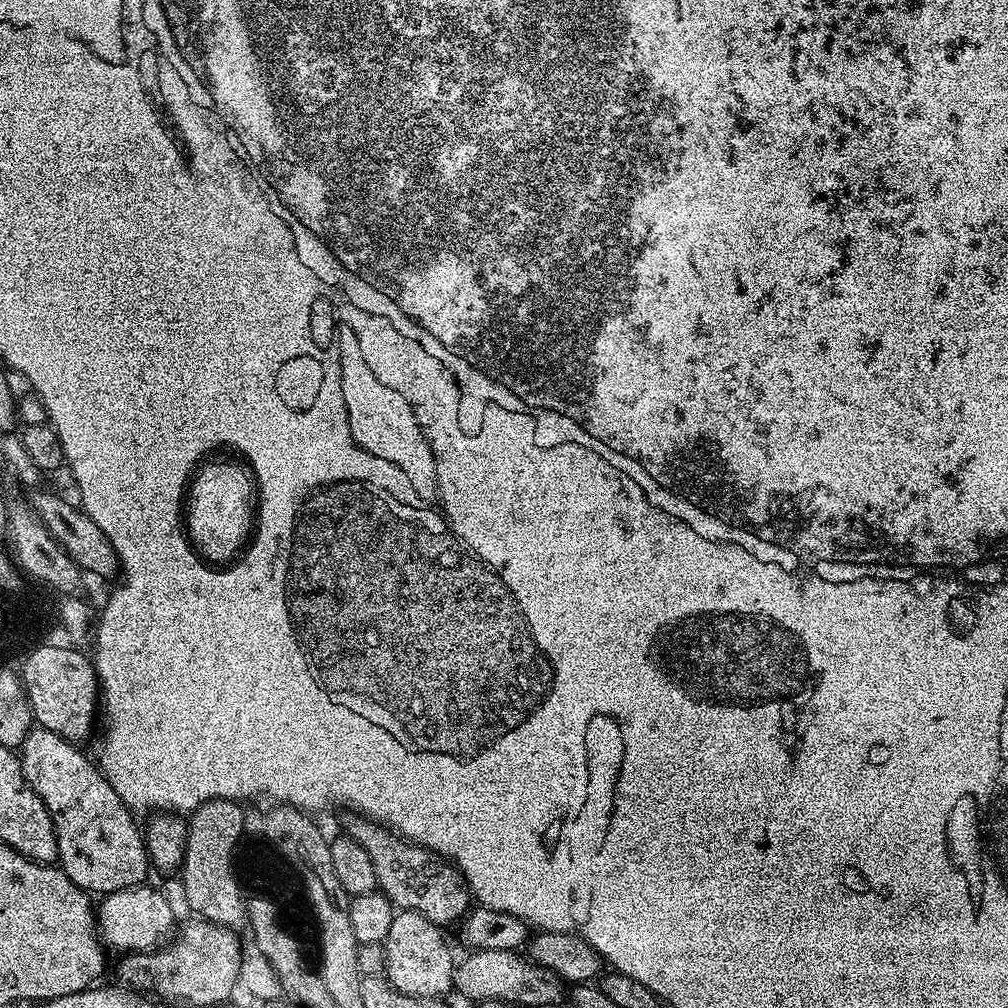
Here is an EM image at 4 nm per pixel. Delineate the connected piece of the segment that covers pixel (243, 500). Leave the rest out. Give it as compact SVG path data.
M220 440L192 460L184 472L184 484L180 484L180 500L176 500L176 528L180 528L188 556L212 576L236 572L252 556L260 528L264 528L264 484L243 446Z

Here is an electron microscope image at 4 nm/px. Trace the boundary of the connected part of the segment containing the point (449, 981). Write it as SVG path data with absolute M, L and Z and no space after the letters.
M397 911L383 943L383 969L388 983L407 996L435 999L451 991L455 981L456 960L442 939L441 927L417 911Z

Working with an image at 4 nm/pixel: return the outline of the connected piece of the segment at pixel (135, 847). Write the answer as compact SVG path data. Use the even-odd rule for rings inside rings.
M33 726L20 743L18 755L22 774L26 782L42 798L46 810L52 819L58 842L59 867L63 868L79 888L89 894L107 894L114 891L126 890L136 885L143 885L150 873L148 846L144 842L142 828L136 825L137 817L118 798L114 786L95 763L92 764L79 752L77 745L71 740L64 740L58 734L39 726Z

